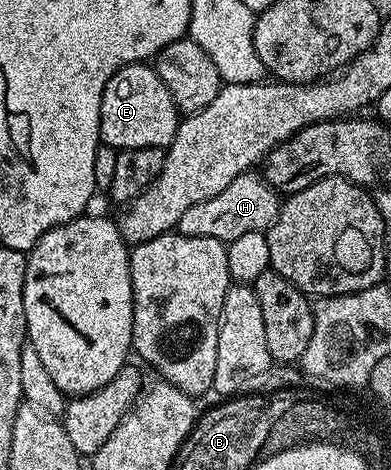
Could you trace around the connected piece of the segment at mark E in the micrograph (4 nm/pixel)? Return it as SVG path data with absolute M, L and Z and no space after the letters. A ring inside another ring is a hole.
M138 62L136 64L124 64L122 68L116 72L111 79L106 82L105 89L103 90L103 102L101 103L101 139L110 148L118 150L122 148L163 148L169 147L169 143L175 138L177 133L177 126L179 123L179 113L175 102L171 98L171 94L167 90L167 86L163 86L163 78L159 78L156 67L149 62Z

